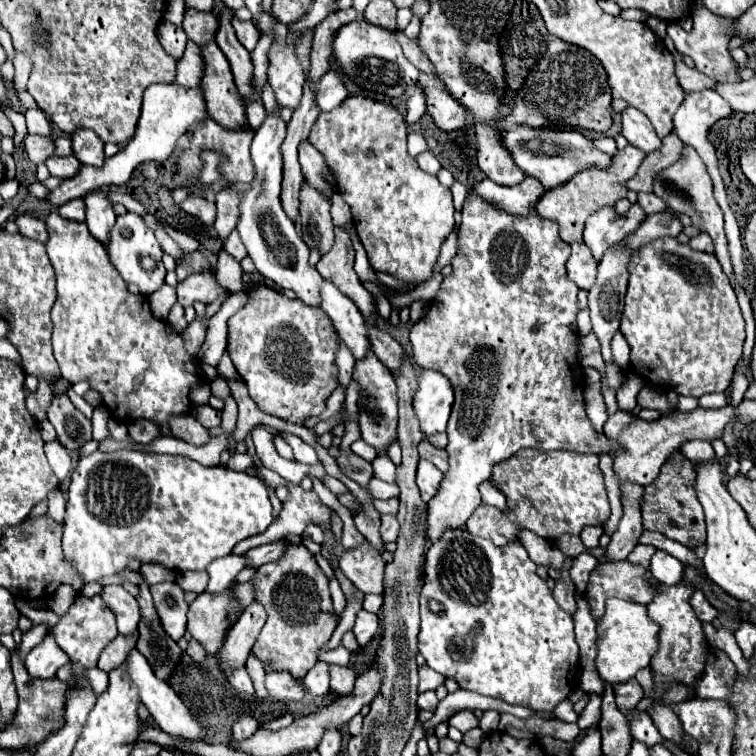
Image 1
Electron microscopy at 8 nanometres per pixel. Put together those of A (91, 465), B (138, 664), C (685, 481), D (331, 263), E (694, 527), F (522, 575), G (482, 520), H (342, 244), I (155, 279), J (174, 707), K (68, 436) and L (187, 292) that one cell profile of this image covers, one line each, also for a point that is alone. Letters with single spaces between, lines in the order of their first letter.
A
B J
C E
D H
F
G
I
K
L

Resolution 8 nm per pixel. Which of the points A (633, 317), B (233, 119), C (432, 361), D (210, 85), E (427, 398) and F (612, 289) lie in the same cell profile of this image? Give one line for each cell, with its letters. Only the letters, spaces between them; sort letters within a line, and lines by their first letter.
A
B D
C
E
F

